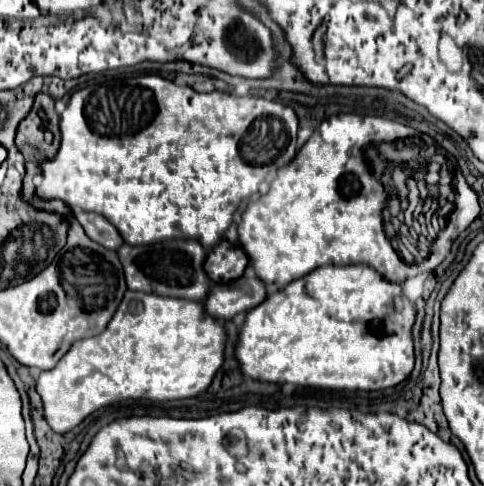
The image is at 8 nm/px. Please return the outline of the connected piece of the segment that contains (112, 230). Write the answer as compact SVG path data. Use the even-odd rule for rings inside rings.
M77 210L75 218L83 226L85 234L89 238L93 238L93 242L97 242L97 244L101 244L105 248L113 248L113 250L117 250L123 244L117 228L109 220L105 220L101 214Z

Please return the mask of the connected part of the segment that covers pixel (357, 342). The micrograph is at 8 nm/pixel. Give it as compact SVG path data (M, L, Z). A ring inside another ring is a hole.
M321 266L247 310L235 358L241 374L259 382L289 382L325 390L385 390L401 384L413 370L413 322L415 308L407 300L401 302L401 286L383 280L373 268Z

